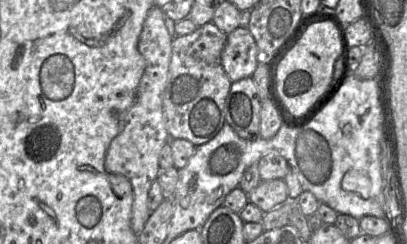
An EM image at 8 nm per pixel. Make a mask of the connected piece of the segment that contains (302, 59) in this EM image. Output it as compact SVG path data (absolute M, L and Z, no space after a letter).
M320 21L301 32L294 46L283 55L277 69L277 88L285 106L294 117L305 117L331 89L337 78L337 66L342 54L337 28L330 21Z

